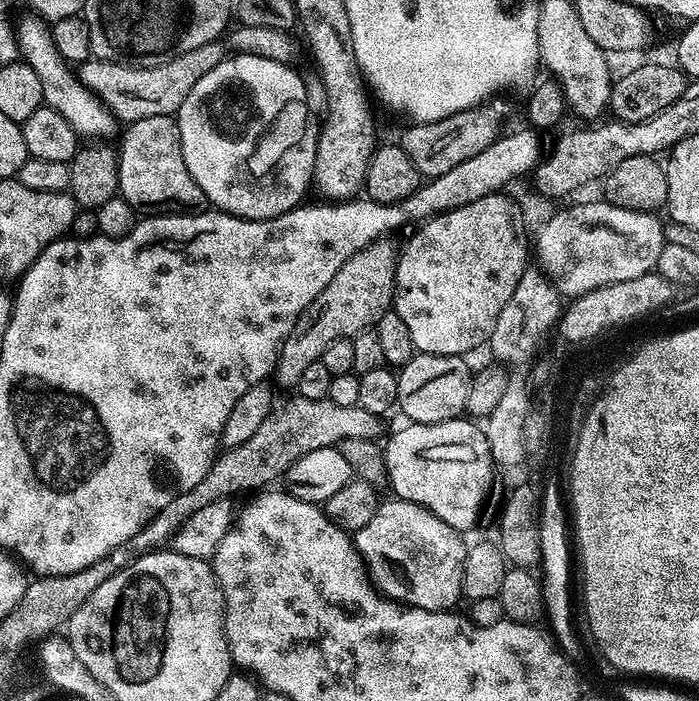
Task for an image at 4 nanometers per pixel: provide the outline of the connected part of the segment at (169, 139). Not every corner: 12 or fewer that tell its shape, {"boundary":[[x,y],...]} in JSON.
{"boundary":[[175,116],[138,118],[118,143],[118,189],[137,210],[209,207]]}

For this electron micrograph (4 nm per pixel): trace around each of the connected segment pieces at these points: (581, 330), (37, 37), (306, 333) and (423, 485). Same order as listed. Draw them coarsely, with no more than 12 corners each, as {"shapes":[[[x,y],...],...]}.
{"shapes":[[[654,270],[571,299],[572,338],[654,308],[674,286]],[[49,25],[17,29],[23,63],[44,104],[81,137],[106,138],[118,121],[70,73]],[[391,239],[358,250],[280,346],[274,380],[295,389],[338,338],[394,304]],[[468,418],[408,422],[383,445],[387,487],[457,530],[494,469]]]}

